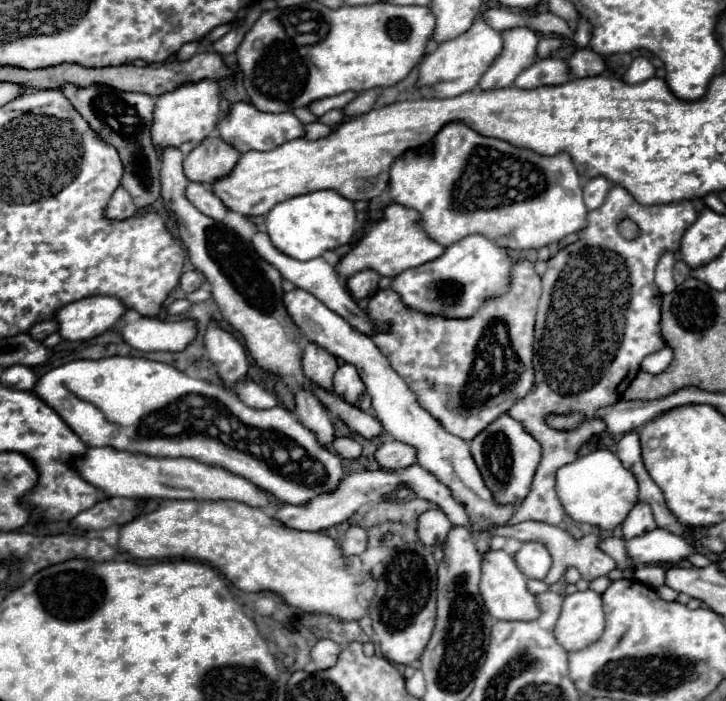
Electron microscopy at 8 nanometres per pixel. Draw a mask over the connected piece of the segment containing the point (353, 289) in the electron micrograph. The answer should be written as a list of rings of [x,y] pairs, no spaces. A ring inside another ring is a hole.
[[[360,270],[348,278],[348,290],[352,298],[366,298],[368,294],[376,294],[380,274],[374,270]]]

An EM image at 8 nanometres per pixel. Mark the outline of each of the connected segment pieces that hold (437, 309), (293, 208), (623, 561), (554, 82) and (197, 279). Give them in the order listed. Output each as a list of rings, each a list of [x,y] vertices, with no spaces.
[[[472,234],[448,246],[446,254],[440,258],[398,274],[392,280],[390,288],[408,308],[420,310],[422,314],[442,318],[470,318],[484,302],[498,298],[510,290],[514,266],[516,258],[512,258],[506,248],[496,246],[482,234]]]
[[[318,190],[278,202],[266,214],[266,228],[276,250],[296,260],[312,260],[352,240],[356,234],[356,210],[354,204],[336,190]]]
[[[604,538],[600,542],[600,548],[612,556],[618,564],[618,570],[628,568],[628,552],[626,552],[626,540],[624,538]]]
[[[544,58],[538,60],[536,64],[532,64],[528,70],[524,70],[514,86],[522,88],[522,90],[532,90],[538,86],[558,86],[568,82],[568,66],[564,66],[564,60],[556,60],[556,58]]]
[[[188,270],[182,274],[180,278],[180,288],[188,294],[188,292],[194,292],[202,286],[202,274],[198,270]]]

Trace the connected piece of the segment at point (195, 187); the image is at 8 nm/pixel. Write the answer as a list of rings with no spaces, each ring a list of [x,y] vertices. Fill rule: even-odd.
[[[188,182],[184,194],[186,194],[186,198],[188,198],[202,214],[206,214],[206,216],[210,216],[210,218],[222,220],[222,218],[228,214],[228,210],[226,210],[224,204],[220,202],[220,198],[216,198],[216,196],[212,194],[212,190],[210,190],[206,184],[202,184],[202,182]]]

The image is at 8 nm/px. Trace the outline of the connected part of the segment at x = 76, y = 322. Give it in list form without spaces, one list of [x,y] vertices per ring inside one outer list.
[[[88,296],[58,310],[60,336],[66,340],[88,340],[114,328],[128,306],[116,296]]]

